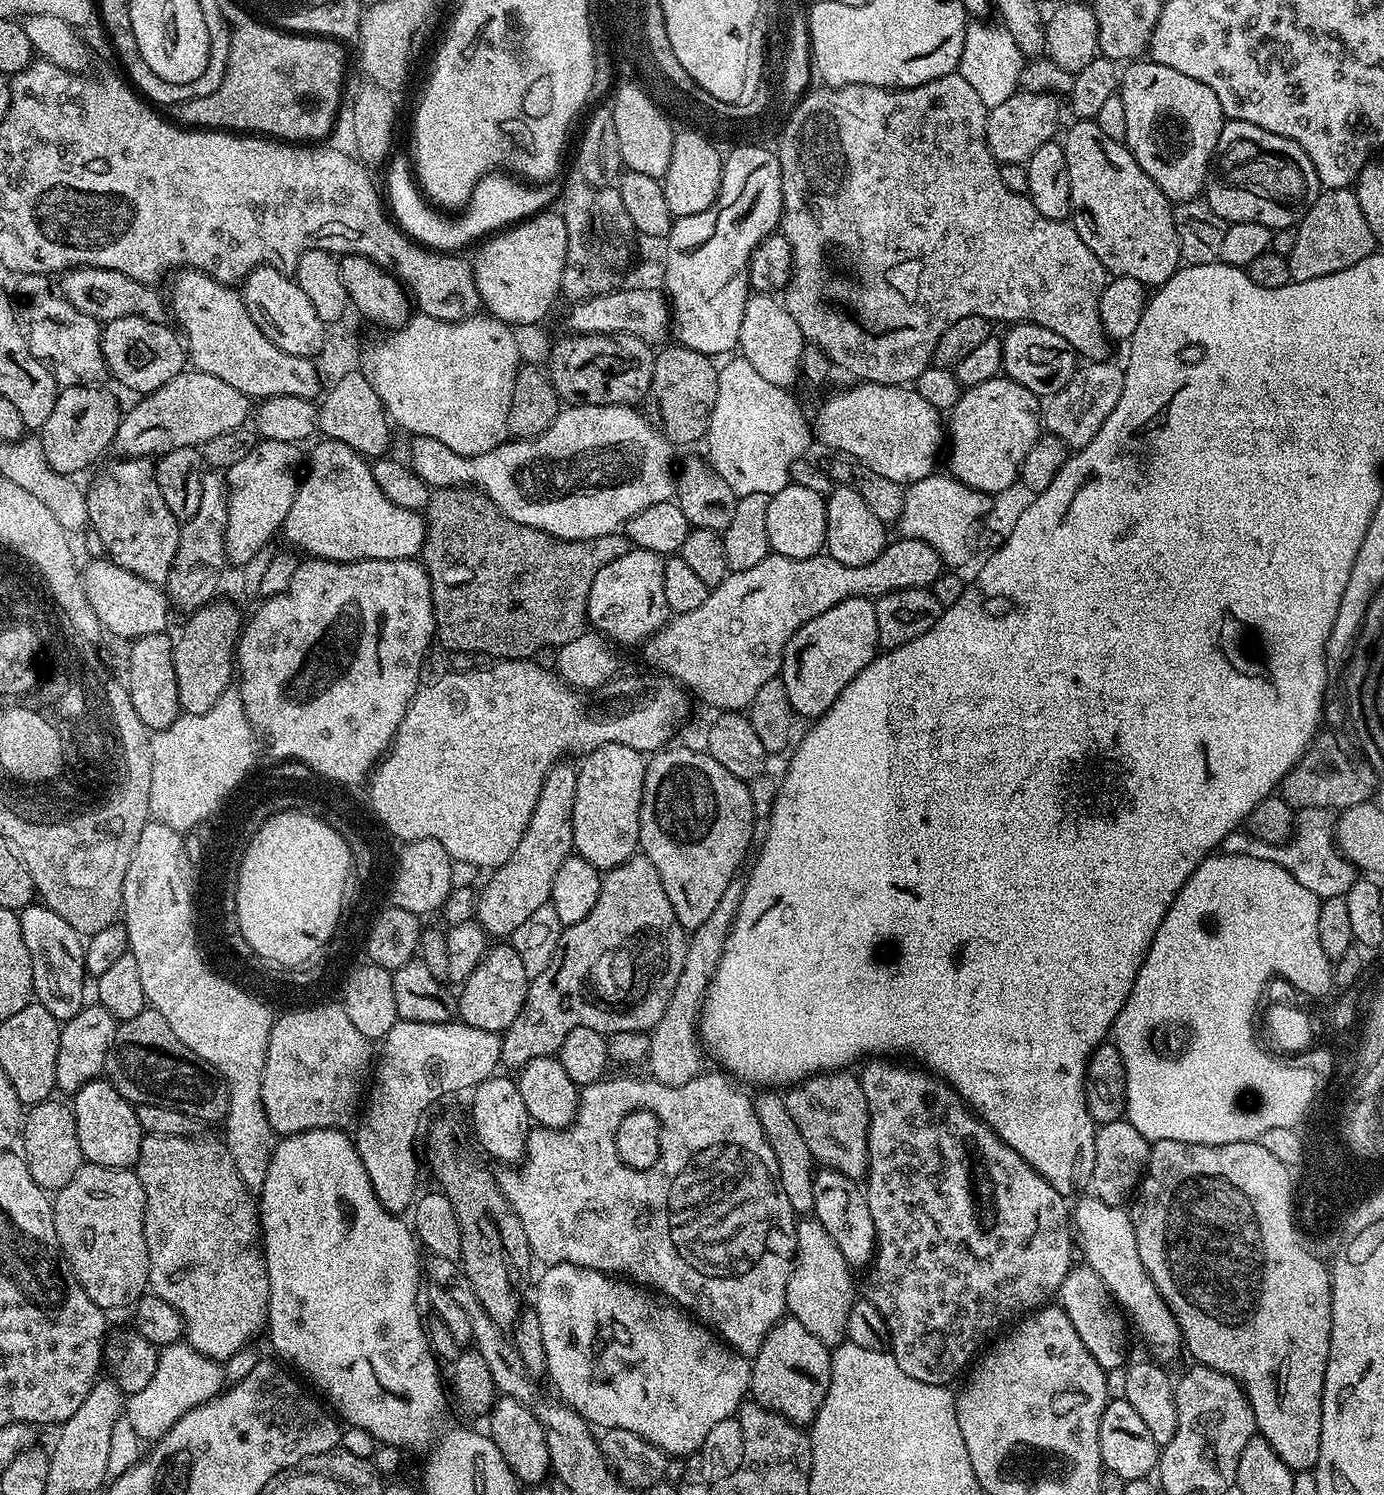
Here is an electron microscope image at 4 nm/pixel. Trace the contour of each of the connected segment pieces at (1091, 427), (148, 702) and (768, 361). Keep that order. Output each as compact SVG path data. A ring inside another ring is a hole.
M1111 359L1084 362L1077 367L1075 374L1047 401L1042 412L1042 424L1051 435L1062 438L1069 449L1079 450L1086 447L1102 430L1102 422L1110 418L1114 406L1118 406L1118 398L1122 398L1124 385L1124 369Z
M167 631L158 634L137 636L131 641L128 652L128 693L134 702L138 718L152 732L161 732L182 714L178 702L178 682L174 678L174 658L172 657L173 637Z
M749 295L746 310L742 314L742 330L740 331L738 352L743 359L750 362L750 366L754 366L754 370L758 370L758 374L762 374L762 378L774 382L774 386L779 388L791 389L792 383L797 383L798 377L801 375L800 355L805 343L802 330L798 330L798 322L794 322L794 318L790 318L790 314L784 309L783 303L775 295Z

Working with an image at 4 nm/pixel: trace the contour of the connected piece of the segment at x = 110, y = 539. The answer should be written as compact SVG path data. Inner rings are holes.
M120 458L117 461L117 464L102 469L93 478L92 485L87 485L88 523L91 531L96 531L97 538L104 543L107 559L113 564L146 578L146 582L163 585L178 550L181 521L170 514L170 506L166 506L166 498L162 498L162 490L158 490L156 464L151 459Z

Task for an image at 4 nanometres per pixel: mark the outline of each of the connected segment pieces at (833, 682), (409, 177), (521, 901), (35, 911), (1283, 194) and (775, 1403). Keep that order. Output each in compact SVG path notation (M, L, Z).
M851 596L818 614L818 618L810 618L786 642L786 650L782 658L782 666L778 679L786 686L786 695L790 698L790 706L797 717L805 716L808 722L826 714L830 706L850 686L850 682L862 671L867 664L878 655L880 639L878 638L878 618L875 603L867 596Z
M395 156L387 161L383 169L382 196L386 207L396 225L410 239L424 248L433 248L435 252L459 253L467 244L475 245L511 225L519 224L521 220L527 220L537 212L551 209L560 192L556 182L525 182L511 174L493 174L478 181L462 210L449 214L437 208L421 192L413 161L409 157L407 160L404 156Z
M558 763L548 771L540 791L540 797L534 806L534 814L530 814L530 822L522 834L522 842L518 842L514 854L510 854L508 861L495 869L489 875L492 877L488 881L485 879L479 885L476 892L474 919L477 924L484 927L489 937L510 938L514 934L514 930L518 930L518 926L522 926L522 922L526 922L526 918L530 918L530 914L534 914L534 910L538 910L538 906L549 903L552 899L554 874L558 874L562 862L566 862L566 858L573 855L572 815L574 814L574 790L578 790L578 778L576 777L577 765L568 763Z
M33 902L19 909L22 922L22 938L26 938L26 950L30 950L30 966L32 967L32 994L35 1003L46 1006L50 1014L58 1021L74 1018L85 1006L84 980L84 946L85 941L79 932L75 932L62 918L62 914L54 914L47 904Z
M1254 122L1225 123L1206 181L1206 199L1218 218L1229 224L1262 222L1273 230L1291 228L1300 223L1321 191L1315 166L1295 140L1270 134Z
M785 1318L765 1334L762 1346L758 1354L751 1357L751 1362L751 1399L763 1408L785 1416L793 1424L811 1425L830 1386L832 1354L829 1348L818 1342L818 1338L814 1338L814 1334L810 1334L802 1322Z

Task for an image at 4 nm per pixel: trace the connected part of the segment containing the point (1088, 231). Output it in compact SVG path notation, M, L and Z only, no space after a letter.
M1076 120L1062 137L1066 166L1070 174L1070 202L1072 210L1070 223L1078 230L1082 242L1094 250L1098 262L1102 262L1105 273L1113 277L1134 278L1145 286L1159 286L1166 283L1181 267L1178 234L1172 217L1173 205L1158 190L1158 186L1138 166L1127 143L1102 134L1095 120Z

